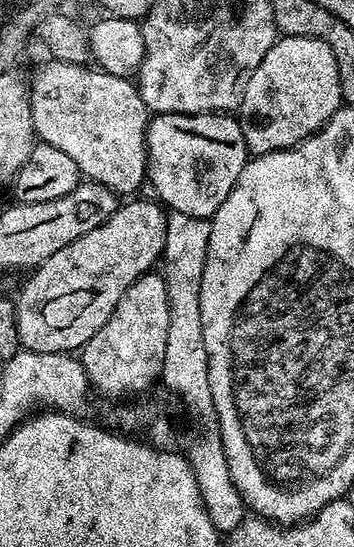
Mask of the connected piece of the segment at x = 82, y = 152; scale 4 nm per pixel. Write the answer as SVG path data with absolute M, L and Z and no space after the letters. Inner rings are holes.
M50 59L29 84L31 118L36 139L42 144L50 144L63 154L69 155L79 166L86 181L101 183L113 193L133 192L147 180L149 159L145 153L145 131L149 128L151 113L143 102L136 83L132 79L107 74L96 66L68 64L65 61Z

